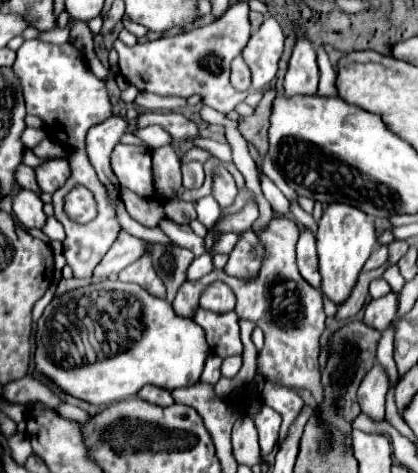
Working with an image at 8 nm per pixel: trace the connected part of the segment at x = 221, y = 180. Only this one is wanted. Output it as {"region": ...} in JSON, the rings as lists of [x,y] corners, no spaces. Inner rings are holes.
{"region":[[[216,168],[214,172],[214,190],[212,196],[218,200],[220,208],[226,208],[234,202],[236,198],[236,182],[232,178],[232,174],[226,168]]]}

